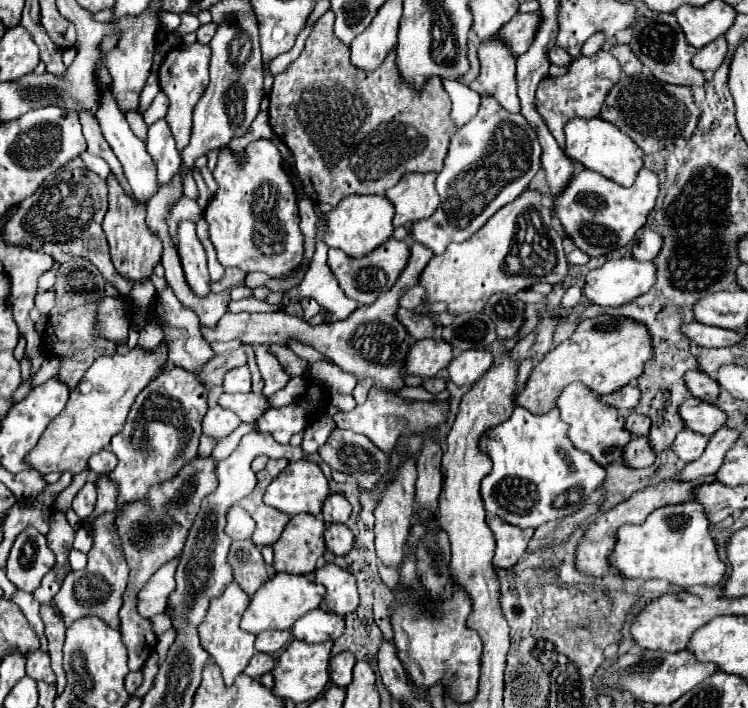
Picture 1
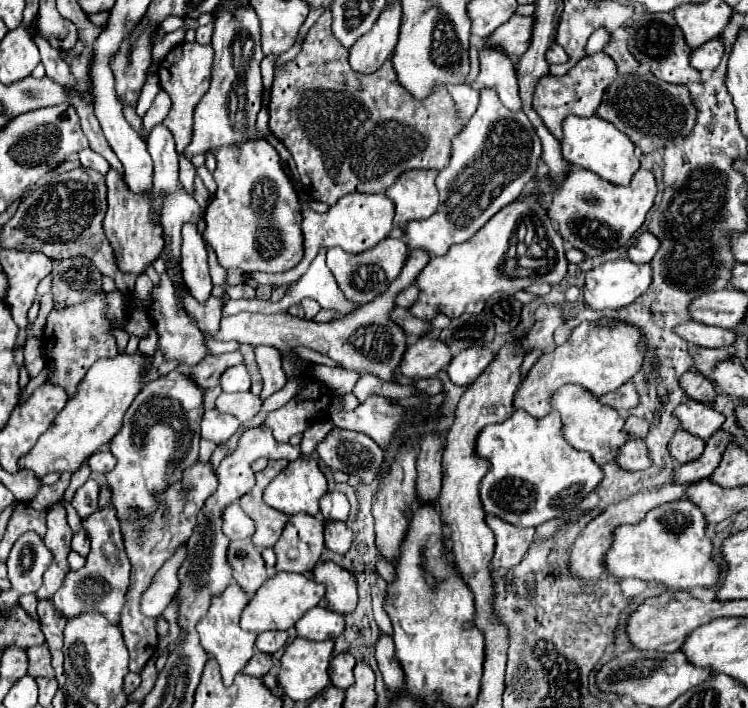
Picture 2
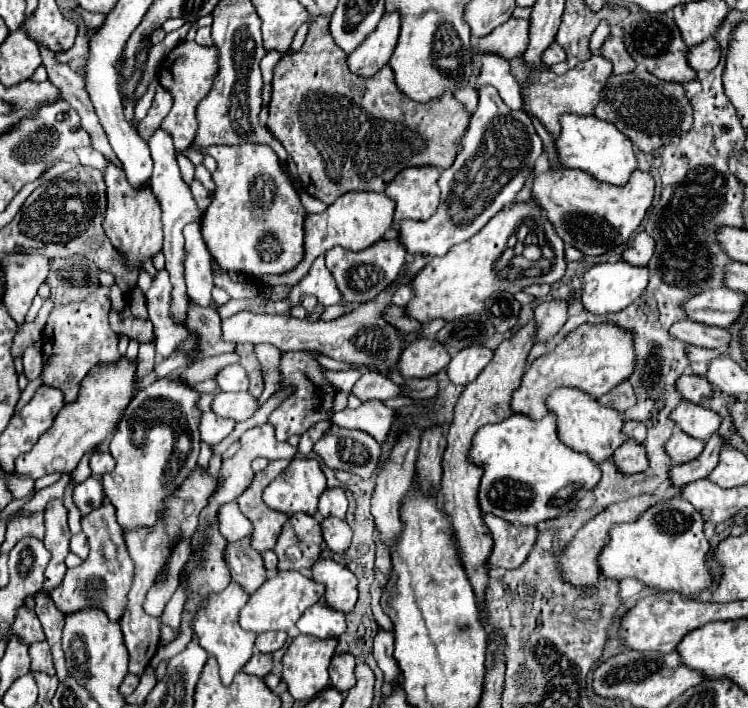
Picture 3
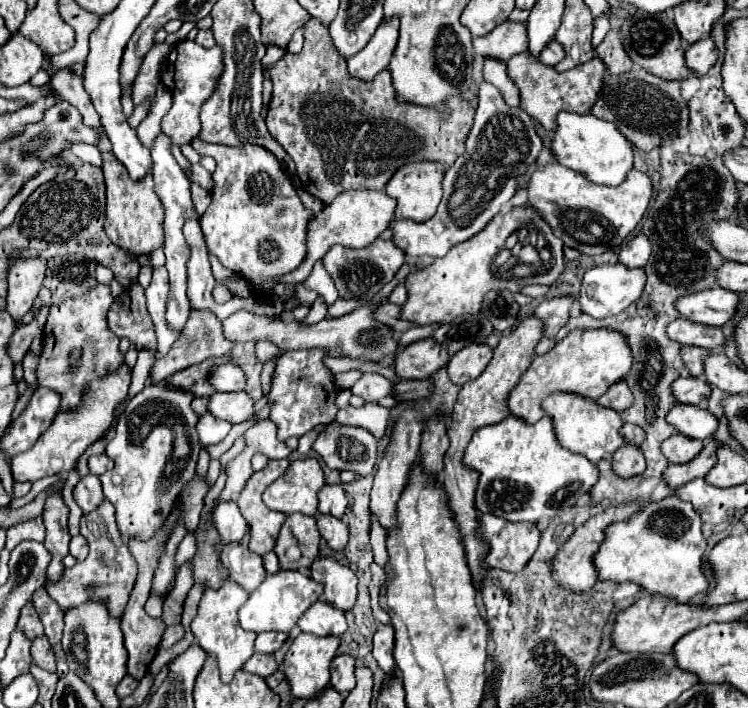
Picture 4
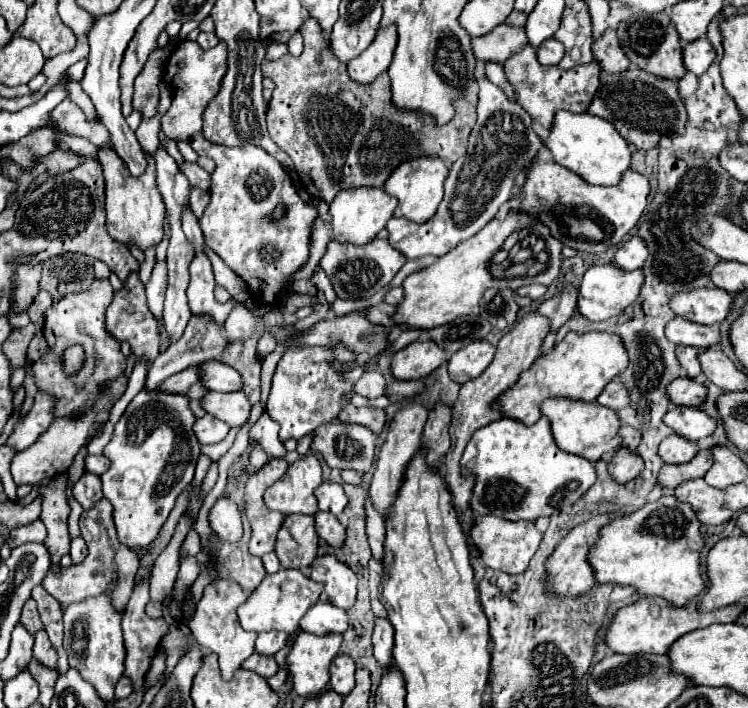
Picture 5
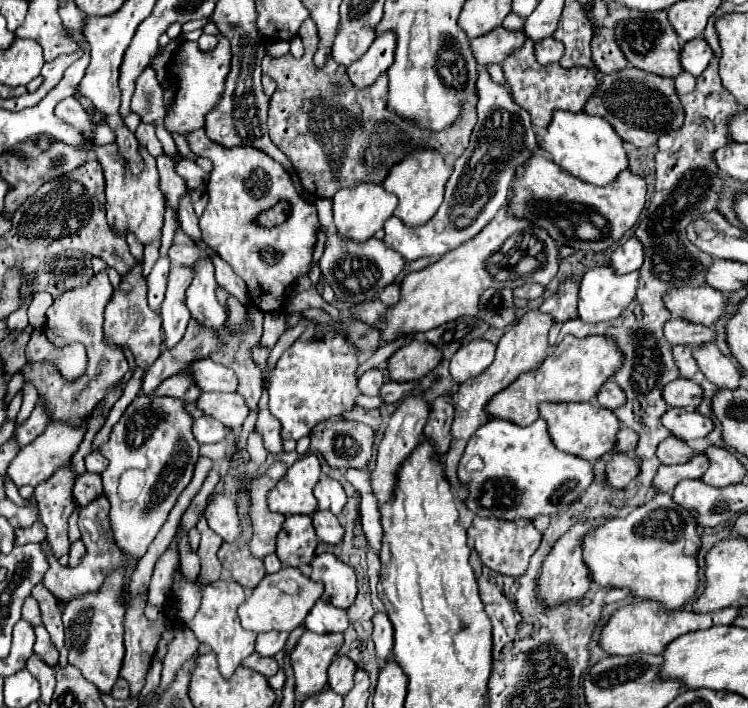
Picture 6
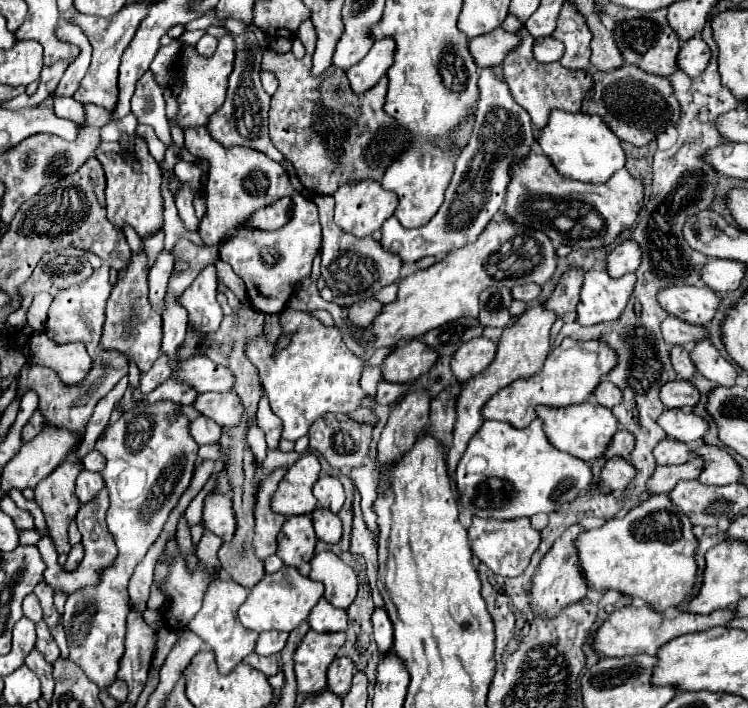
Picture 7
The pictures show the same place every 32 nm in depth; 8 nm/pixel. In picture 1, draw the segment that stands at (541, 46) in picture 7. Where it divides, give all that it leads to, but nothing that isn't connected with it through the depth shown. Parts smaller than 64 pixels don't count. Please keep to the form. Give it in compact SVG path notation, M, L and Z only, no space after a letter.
M560 46L550 48L548 60L550 60L550 64L556 64L556 66L568 66L568 64L570 64L570 56L568 56L566 50L562 50Z

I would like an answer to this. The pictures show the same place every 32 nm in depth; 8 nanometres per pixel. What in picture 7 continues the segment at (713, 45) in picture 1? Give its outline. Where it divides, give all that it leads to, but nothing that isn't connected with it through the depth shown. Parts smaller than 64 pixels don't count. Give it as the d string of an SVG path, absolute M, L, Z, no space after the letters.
M694 36L688 42L684 42L678 52L678 68L690 78L700 76L708 66L708 60L710 60L710 50L700 36Z

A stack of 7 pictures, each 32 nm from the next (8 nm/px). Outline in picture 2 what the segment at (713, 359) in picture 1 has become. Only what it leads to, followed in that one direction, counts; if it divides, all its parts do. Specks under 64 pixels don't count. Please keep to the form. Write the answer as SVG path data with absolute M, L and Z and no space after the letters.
M690 346L688 348L692 360L694 360L694 370L708 376L710 374L710 366L714 366L714 362L722 360L722 358L730 358L728 350L712 350L712 348L700 348L700 346Z

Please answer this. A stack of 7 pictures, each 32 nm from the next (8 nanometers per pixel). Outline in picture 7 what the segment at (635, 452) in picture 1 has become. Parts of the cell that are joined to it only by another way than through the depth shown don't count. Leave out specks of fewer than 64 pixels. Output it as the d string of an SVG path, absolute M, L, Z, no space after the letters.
M614 458L614 462L606 462L600 474L600 482L596 484L596 490L600 494L612 494L622 492L630 480L634 478L634 468L628 464L626 458Z

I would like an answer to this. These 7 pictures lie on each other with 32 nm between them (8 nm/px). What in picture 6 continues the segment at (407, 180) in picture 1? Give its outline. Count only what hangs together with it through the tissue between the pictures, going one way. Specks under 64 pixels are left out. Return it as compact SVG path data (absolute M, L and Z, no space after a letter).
M419 148L404 160L400 160L398 164L394 164L382 182L382 186L386 186L386 190L396 194L400 200L394 216L398 216L406 226L426 224L442 204L444 186L450 174L452 174L452 162L444 154L432 148Z

